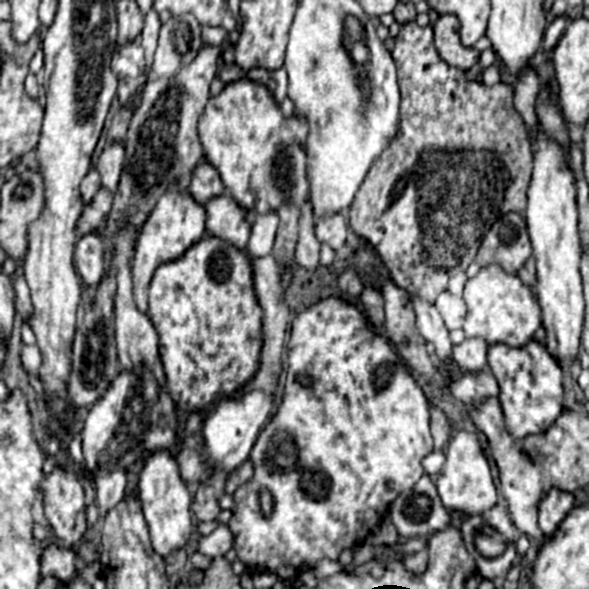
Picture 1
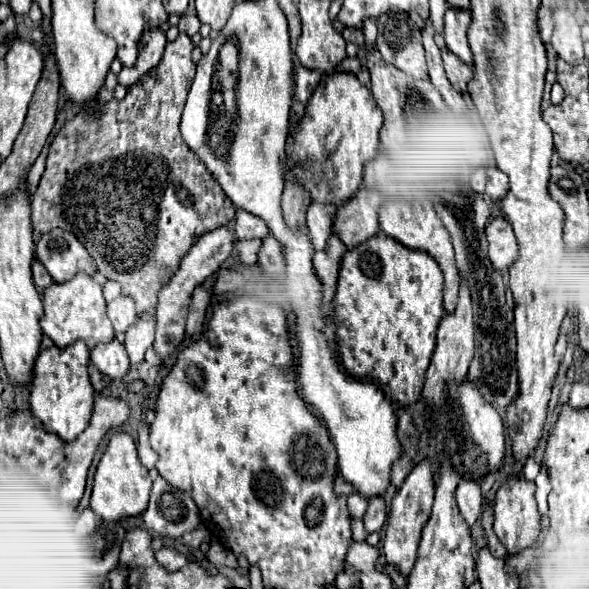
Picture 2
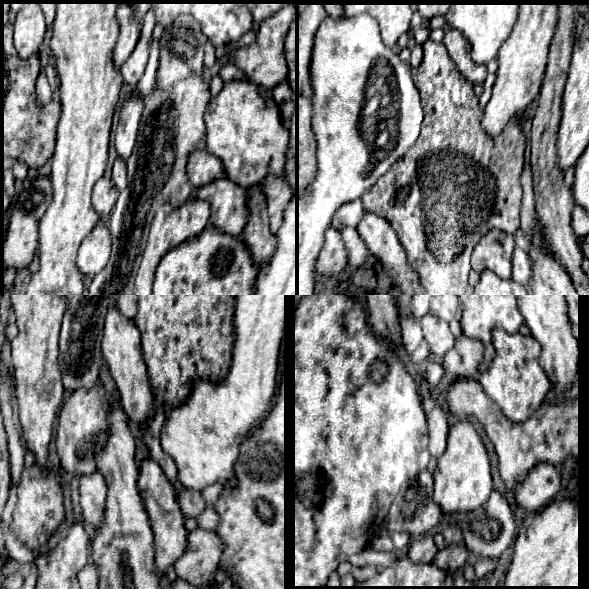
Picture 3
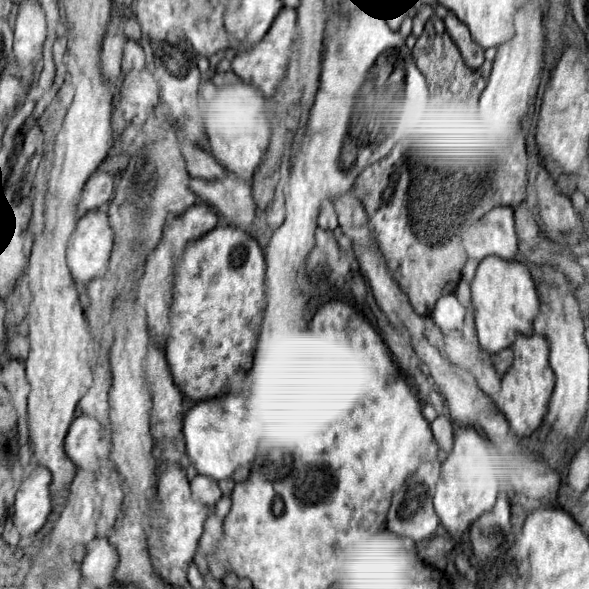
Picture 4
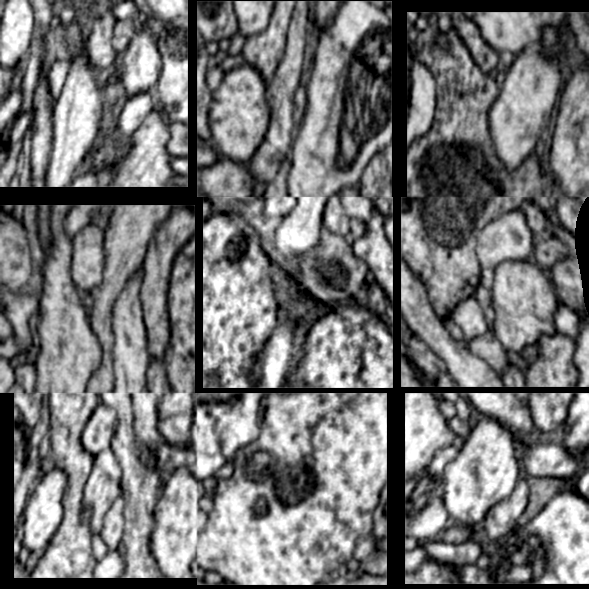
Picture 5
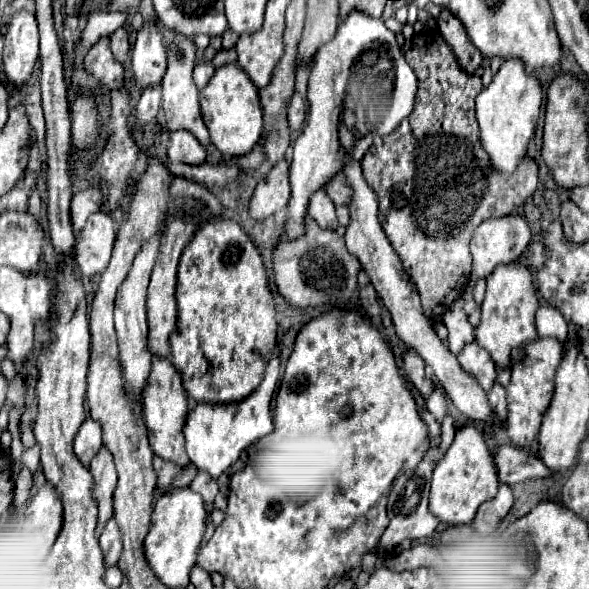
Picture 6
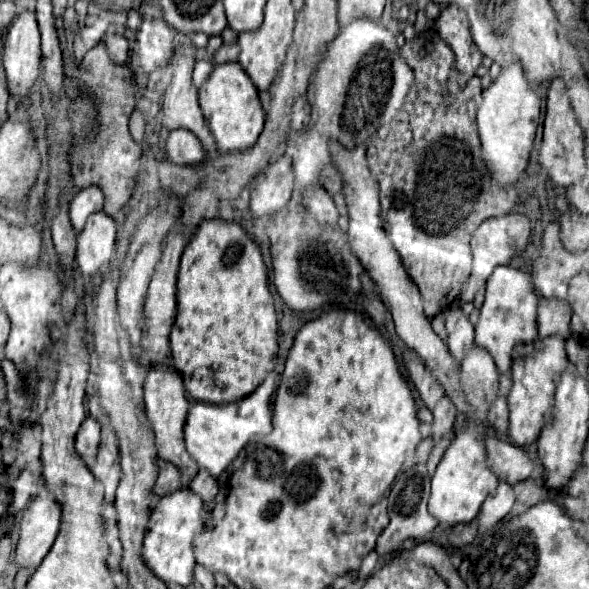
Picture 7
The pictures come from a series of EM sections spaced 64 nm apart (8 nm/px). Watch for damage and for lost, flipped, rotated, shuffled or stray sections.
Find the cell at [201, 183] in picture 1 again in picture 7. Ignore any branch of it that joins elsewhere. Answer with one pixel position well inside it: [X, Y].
[184, 148]

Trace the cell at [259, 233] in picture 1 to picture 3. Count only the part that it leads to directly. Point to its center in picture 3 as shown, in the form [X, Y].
[280, 196]

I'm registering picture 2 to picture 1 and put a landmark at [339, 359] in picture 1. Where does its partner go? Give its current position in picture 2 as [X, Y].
[240, 355]

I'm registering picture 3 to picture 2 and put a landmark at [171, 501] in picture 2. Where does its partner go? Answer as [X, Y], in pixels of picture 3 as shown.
[413, 498]

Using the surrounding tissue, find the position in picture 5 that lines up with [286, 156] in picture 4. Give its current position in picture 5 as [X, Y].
[284, 146]

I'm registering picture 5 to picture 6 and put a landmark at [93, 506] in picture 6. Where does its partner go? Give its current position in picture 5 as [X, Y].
[96, 496]

